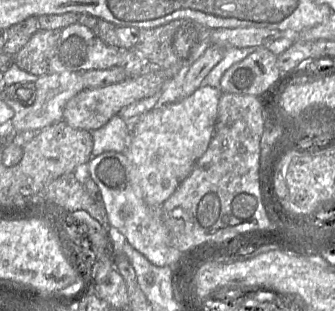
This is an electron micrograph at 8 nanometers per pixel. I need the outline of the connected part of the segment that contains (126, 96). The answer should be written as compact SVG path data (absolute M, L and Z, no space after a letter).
M149 71L104 87L84 89L66 103L63 121L76 129L94 131L108 123L113 116L118 115L128 105L154 95L162 88L166 80L168 79Z

